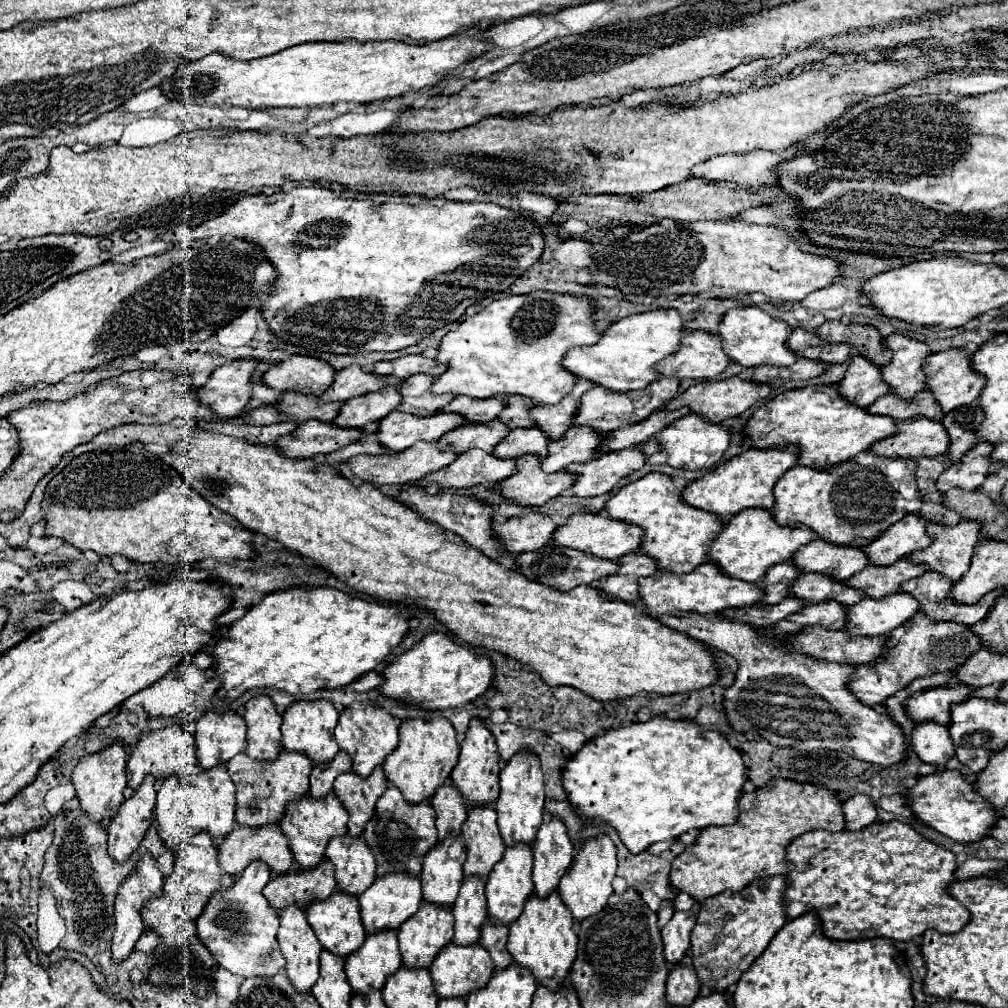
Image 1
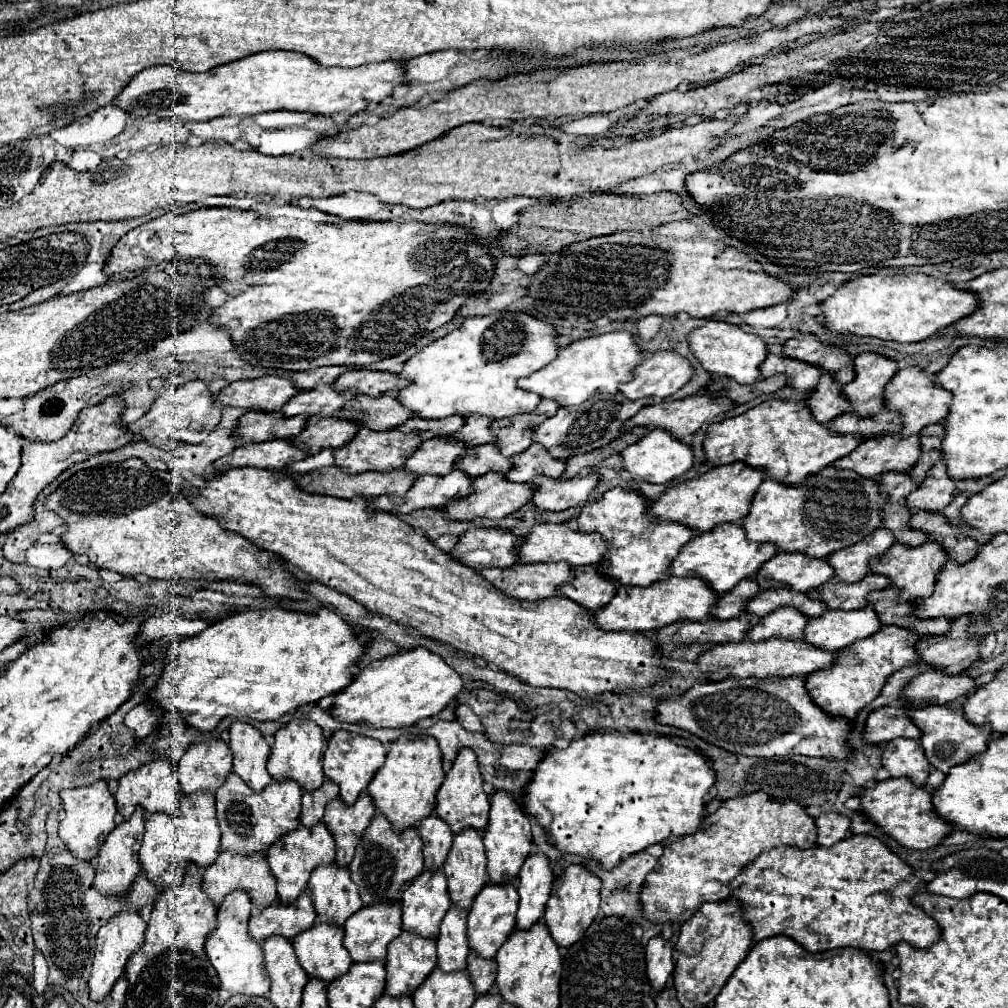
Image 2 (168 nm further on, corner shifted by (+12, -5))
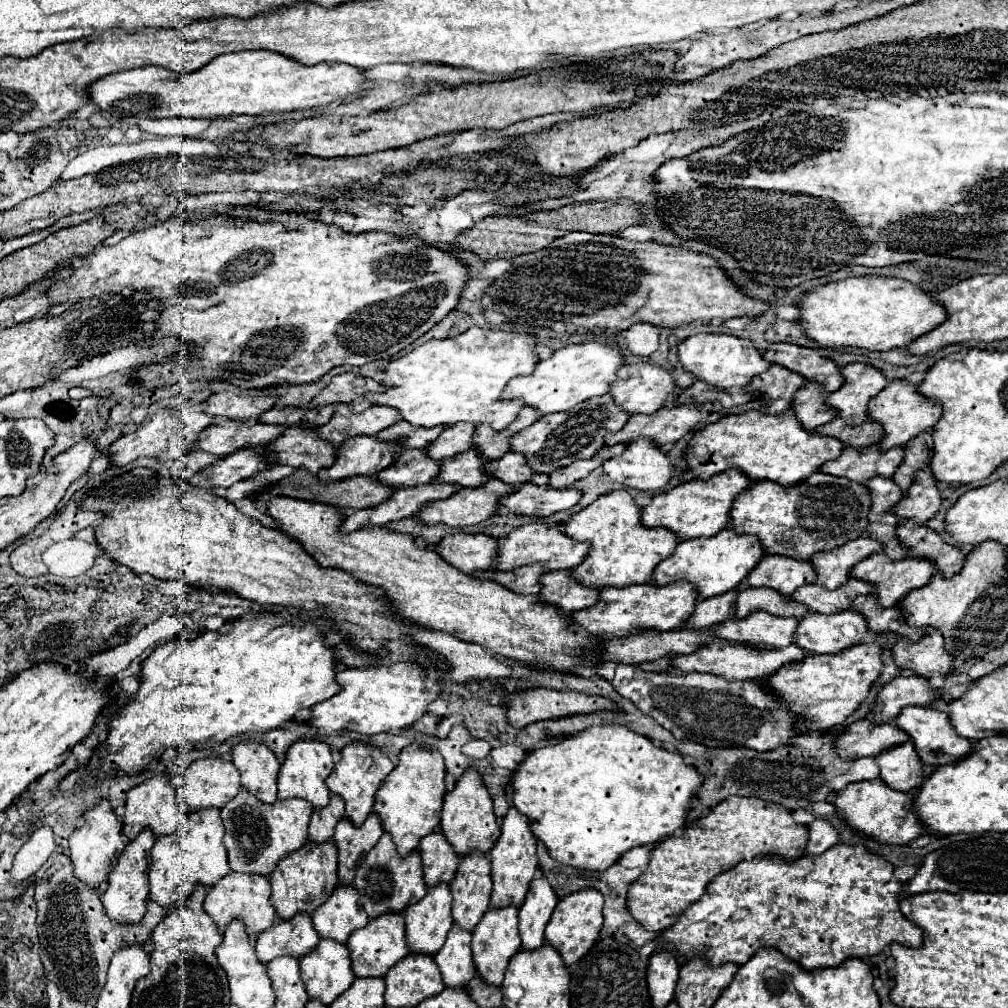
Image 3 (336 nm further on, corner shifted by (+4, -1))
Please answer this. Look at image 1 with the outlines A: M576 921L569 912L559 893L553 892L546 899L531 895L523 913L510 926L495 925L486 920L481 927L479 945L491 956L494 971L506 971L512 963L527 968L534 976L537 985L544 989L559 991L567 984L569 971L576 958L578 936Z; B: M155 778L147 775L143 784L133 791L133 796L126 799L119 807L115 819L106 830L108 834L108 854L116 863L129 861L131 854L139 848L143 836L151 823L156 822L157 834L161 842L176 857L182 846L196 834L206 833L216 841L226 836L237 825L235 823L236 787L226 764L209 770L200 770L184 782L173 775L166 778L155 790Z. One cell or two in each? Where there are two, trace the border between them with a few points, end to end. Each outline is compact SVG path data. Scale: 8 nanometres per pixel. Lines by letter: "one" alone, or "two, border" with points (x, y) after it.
A: two, border (508, 926), (505, 947), (514, 962)
B: two, border (156, 790), (153, 809), (153, 819), (155, 821)

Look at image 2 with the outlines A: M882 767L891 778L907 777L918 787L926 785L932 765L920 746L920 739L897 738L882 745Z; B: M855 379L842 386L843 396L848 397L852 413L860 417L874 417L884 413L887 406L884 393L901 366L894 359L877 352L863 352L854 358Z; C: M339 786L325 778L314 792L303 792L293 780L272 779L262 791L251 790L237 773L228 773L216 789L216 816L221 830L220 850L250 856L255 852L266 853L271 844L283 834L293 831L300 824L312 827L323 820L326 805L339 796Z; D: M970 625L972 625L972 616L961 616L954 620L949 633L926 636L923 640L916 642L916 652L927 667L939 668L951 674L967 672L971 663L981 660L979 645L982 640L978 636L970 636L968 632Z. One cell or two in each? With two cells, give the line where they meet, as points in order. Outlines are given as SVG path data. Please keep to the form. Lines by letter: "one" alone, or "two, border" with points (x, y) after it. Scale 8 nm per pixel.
A: one
B: one
C: two, border (304, 792), (301, 795), (300, 801), (300, 823)
D: one

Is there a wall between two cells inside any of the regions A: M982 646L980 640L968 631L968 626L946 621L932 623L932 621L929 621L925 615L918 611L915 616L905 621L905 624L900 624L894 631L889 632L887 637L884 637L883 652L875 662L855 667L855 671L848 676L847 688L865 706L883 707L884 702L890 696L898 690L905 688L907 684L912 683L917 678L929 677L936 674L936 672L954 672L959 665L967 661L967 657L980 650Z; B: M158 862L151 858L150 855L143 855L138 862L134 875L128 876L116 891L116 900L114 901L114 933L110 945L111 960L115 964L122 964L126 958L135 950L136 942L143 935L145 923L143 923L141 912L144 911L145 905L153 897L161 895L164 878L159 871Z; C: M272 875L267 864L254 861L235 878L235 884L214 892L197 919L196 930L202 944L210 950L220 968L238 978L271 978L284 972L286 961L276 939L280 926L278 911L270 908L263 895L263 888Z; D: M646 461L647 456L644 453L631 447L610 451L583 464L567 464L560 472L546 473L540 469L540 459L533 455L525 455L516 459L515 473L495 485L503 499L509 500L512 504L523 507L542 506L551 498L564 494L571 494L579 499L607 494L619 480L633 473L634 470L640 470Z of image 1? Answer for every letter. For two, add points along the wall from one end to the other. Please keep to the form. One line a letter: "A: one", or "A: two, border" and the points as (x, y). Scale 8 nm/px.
A: one
B: one
C: one
D: two, border (564, 469), (574, 477), (568, 491), (569, 493)

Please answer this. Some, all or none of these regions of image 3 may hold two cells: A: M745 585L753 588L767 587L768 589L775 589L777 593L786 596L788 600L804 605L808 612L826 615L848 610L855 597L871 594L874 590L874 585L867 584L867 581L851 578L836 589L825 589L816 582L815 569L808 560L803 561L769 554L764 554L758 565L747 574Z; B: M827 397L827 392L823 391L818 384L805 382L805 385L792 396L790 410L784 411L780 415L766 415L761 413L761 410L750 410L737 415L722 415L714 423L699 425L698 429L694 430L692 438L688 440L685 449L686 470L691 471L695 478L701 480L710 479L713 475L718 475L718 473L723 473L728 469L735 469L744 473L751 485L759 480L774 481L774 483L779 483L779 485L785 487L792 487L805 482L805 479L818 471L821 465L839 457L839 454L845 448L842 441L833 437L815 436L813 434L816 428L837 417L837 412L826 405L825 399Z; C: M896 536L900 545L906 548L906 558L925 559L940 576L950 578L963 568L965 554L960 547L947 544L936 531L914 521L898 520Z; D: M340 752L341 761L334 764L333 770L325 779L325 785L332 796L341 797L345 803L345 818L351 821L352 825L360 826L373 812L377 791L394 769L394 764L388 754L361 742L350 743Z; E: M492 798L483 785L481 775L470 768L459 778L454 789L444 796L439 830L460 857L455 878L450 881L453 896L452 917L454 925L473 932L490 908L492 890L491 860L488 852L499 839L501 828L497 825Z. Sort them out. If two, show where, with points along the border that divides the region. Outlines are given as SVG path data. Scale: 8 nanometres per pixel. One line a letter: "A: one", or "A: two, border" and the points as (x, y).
A: two, border (815, 582), (802, 584), (786, 596)
B: two, border (791, 409), (791, 413), (796, 420), (806, 430), (812, 432)
C: one
D: one
E: two, border (487, 854), (471, 851), (460, 857)

